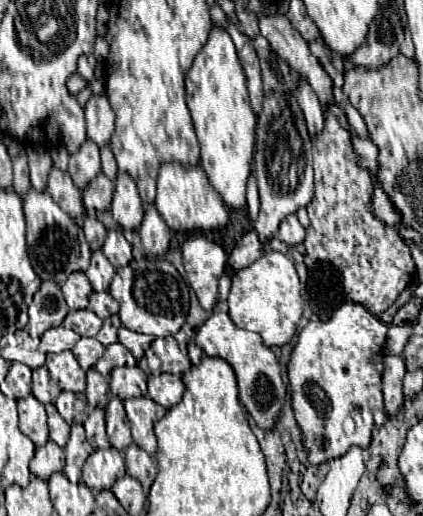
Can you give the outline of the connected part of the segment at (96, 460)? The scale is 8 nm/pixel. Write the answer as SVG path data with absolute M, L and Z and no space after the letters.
M115 448L95 450L83 466L83 480L93 492L109 490L113 486L113 482L117 482L124 475L123 456Z

